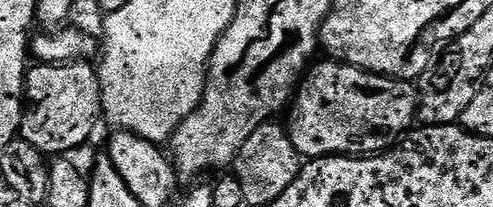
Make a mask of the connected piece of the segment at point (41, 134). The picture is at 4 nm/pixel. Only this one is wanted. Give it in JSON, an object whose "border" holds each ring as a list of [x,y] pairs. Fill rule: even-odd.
{"border":[[[87,61],[39,63],[27,72],[25,102],[19,135],[47,157],[63,157],[74,147],[86,144],[103,115],[99,72]]]}

